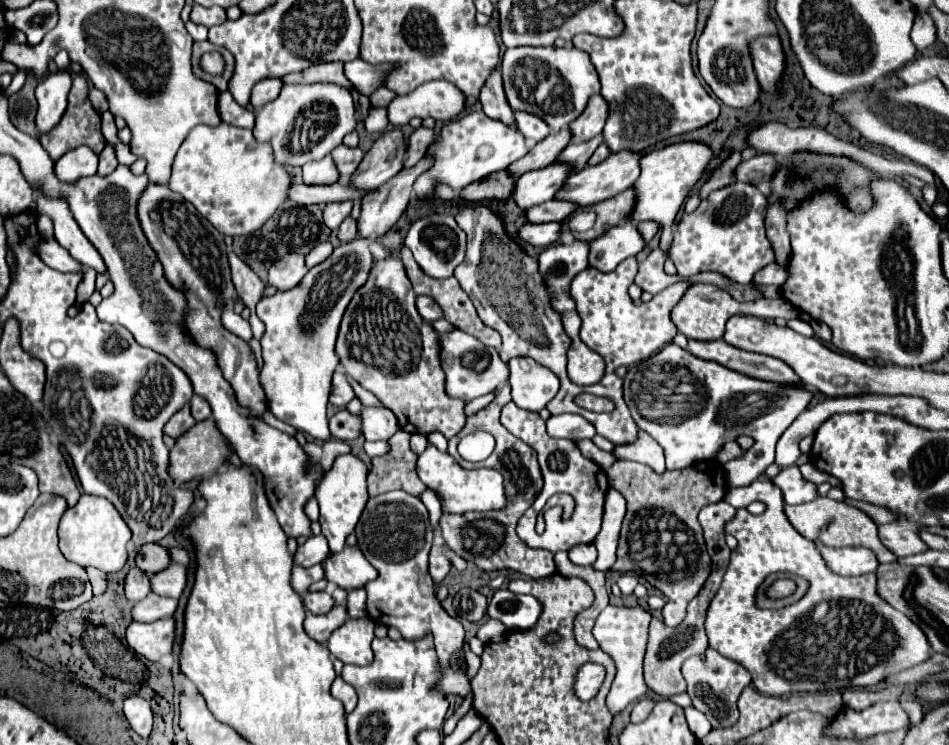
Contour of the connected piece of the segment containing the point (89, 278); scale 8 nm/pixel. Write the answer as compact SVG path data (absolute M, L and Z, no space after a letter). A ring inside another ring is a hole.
M86 268L84 276L77 288L76 302L80 305L86 303L95 291L96 272L92 268Z

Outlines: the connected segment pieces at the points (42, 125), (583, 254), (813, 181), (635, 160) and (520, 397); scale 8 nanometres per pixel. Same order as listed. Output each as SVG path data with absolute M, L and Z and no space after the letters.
M70 68L66 70L52 70L48 72L36 86L36 100L38 100L38 116L36 124L40 132L48 132L50 126L62 118L66 110L66 98L72 86Z
M588 242L552 244L540 256L540 272L552 290L552 306L562 314L562 322L572 340L578 338L580 318L574 310L574 302L568 298L568 286L572 278L588 268Z
M792 154L788 158L780 160L780 170L776 172L776 178L772 180L772 194L776 198L782 198L788 212L796 208L808 194L814 194L818 188L824 186L838 186L842 194L846 194L846 202L854 210L868 210L872 206L872 198L868 194L868 182L876 178L878 174L858 166L856 162L848 158L838 156L820 156L820 154Z
M620 150L618 154L610 154L610 158L604 160L602 164L584 166L580 172L570 176L568 184L564 184L564 188L560 190L560 194L556 194L556 198L558 200L570 200L570 202L576 202L580 206L590 206L590 204L608 200L608 198L624 192L626 188L634 186L634 182L640 176L640 158L642 158L642 152Z
M528 356L512 358L508 366L512 400L516 406L530 412L540 412L556 396L560 380L550 368L538 364Z

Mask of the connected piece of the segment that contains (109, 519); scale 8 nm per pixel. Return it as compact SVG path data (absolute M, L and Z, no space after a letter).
M82 494L78 506L70 508L64 514L58 536L62 554L80 566L94 566L106 574L114 574L122 570L128 560L126 544L130 540L130 530L120 518L118 510L112 506L112 502L104 498L92 498L88 494Z

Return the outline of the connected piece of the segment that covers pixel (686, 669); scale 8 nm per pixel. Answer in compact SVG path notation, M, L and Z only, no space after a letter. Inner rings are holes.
M706 650L704 656L688 658L684 662L684 666L682 666L682 674L684 674L686 682L688 682L692 704L708 716L708 720L710 720L710 724L714 728L732 726L738 720L736 700L738 700L740 692L744 690L744 686L750 684L750 674L740 662L734 662L734 660L718 654L716 650ZM710 702L718 702L718 708L716 710L710 708Z

